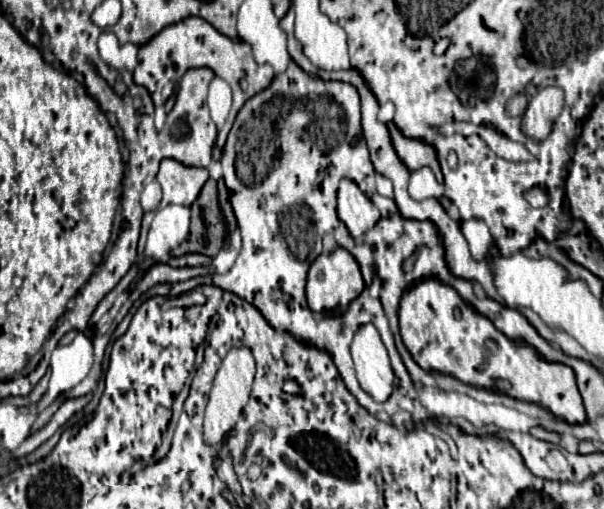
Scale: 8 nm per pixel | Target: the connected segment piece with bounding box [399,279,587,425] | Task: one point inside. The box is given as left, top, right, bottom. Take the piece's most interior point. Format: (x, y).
(443, 335)

